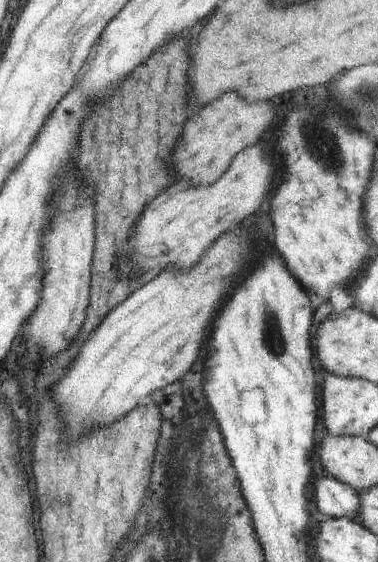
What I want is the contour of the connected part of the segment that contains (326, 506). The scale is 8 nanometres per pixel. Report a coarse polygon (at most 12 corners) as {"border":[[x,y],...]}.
{"border":[[323,476],[315,482],[317,512],[353,521],[359,493]]}

